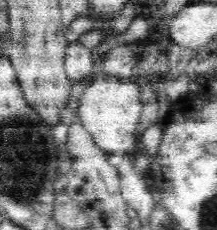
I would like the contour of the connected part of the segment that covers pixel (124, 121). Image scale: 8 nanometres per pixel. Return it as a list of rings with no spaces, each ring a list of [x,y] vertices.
[[[98,75],[79,97],[77,119],[92,136],[94,144],[104,152],[124,154],[132,151],[137,141],[137,127],[143,114],[143,105],[140,101],[140,90],[134,81],[118,81],[113,77]]]

